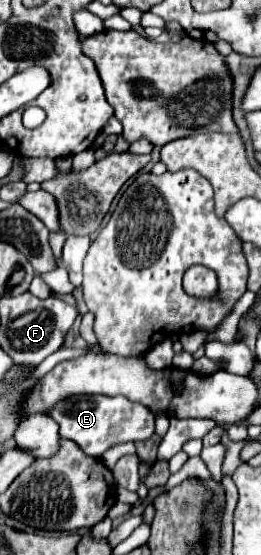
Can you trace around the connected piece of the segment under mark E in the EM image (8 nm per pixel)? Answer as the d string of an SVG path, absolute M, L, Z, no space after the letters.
M72 395L56 403L48 415L60 425L60 437L78 443L78 447L90 457L102 457L102 453L118 443L142 441L154 433L154 413L126 397L106 395Z

